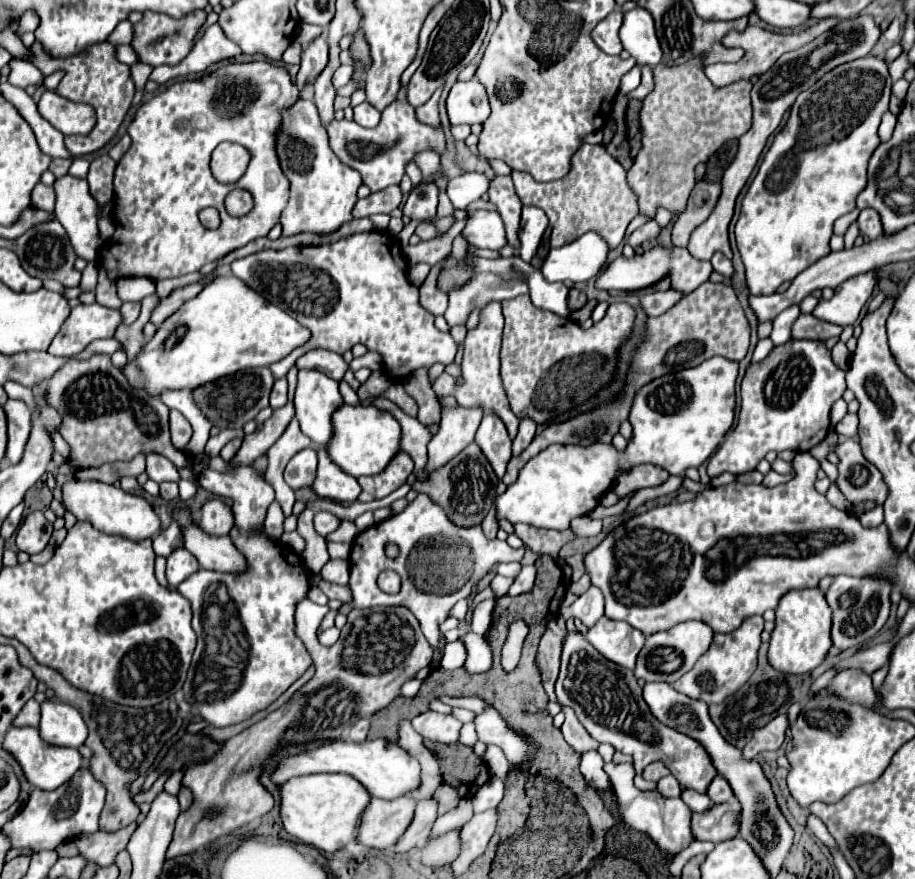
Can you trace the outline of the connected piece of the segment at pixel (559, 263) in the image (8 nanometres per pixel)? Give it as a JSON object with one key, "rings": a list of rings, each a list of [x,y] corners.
{"rings":[[[586,233],[570,245],[550,249],[540,271],[548,283],[594,279],[608,263],[608,245],[602,237]]]}

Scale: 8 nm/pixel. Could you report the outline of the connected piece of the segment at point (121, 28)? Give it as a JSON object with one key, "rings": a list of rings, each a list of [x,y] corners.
{"rings":[[[124,19],[112,33],[110,33],[110,43],[114,43],[114,45],[120,45],[120,43],[130,43],[132,41],[132,35],[134,35],[134,31],[132,31],[132,23],[128,21],[128,19]]]}

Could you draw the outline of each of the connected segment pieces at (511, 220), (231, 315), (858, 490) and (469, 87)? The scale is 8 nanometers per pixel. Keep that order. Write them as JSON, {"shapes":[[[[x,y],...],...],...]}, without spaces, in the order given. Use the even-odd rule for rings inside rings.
{"shapes":[[[[494,177],[488,187],[488,197],[490,203],[496,205],[504,227],[506,227],[506,241],[508,245],[520,249],[520,239],[518,239],[518,227],[520,227],[520,211],[522,211],[522,201],[518,199],[514,191],[514,183],[510,177]]],[[[234,275],[216,277],[212,285],[206,285],[194,299],[186,301],[180,307],[180,311],[168,317],[158,327],[156,335],[146,343],[138,359],[134,363],[126,363],[122,371],[134,387],[146,387],[150,395],[160,395],[164,389],[196,389],[198,385],[204,385],[224,375],[232,375],[248,367],[268,367],[286,357],[292,349],[304,345],[308,339],[310,331],[306,327],[302,327],[294,317],[290,317],[280,307],[266,301],[250,287],[246,287],[242,279]],[[180,327],[186,327],[186,333],[182,337],[176,335]]],[[[842,439],[838,445],[830,447],[830,451],[838,455],[836,485],[848,501],[874,501],[876,505],[886,501],[888,487],[880,471],[864,459],[858,439]]],[[[476,79],[454,83],[446,99],[446,111],[452,125],[484,123],[490,115],[490,105],[482,83]]]]}

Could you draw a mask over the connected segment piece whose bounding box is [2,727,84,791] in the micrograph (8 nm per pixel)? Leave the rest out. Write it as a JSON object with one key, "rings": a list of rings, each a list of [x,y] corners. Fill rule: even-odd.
{"rings":[[[10,727],[10,731],[6,731],[6,735],[2,739],[2,749],[6,753],[10,753],[20,763],[28,783],[32,783],[38,789],[46,789],[46,791],[52,791],[52,789],[60,787],[80,767],[84,767],[82,757],[80,757],[80,753],[76,749],[54,747],[50,743],[44,743],[44,739],[38,735],[36,727]]]}

